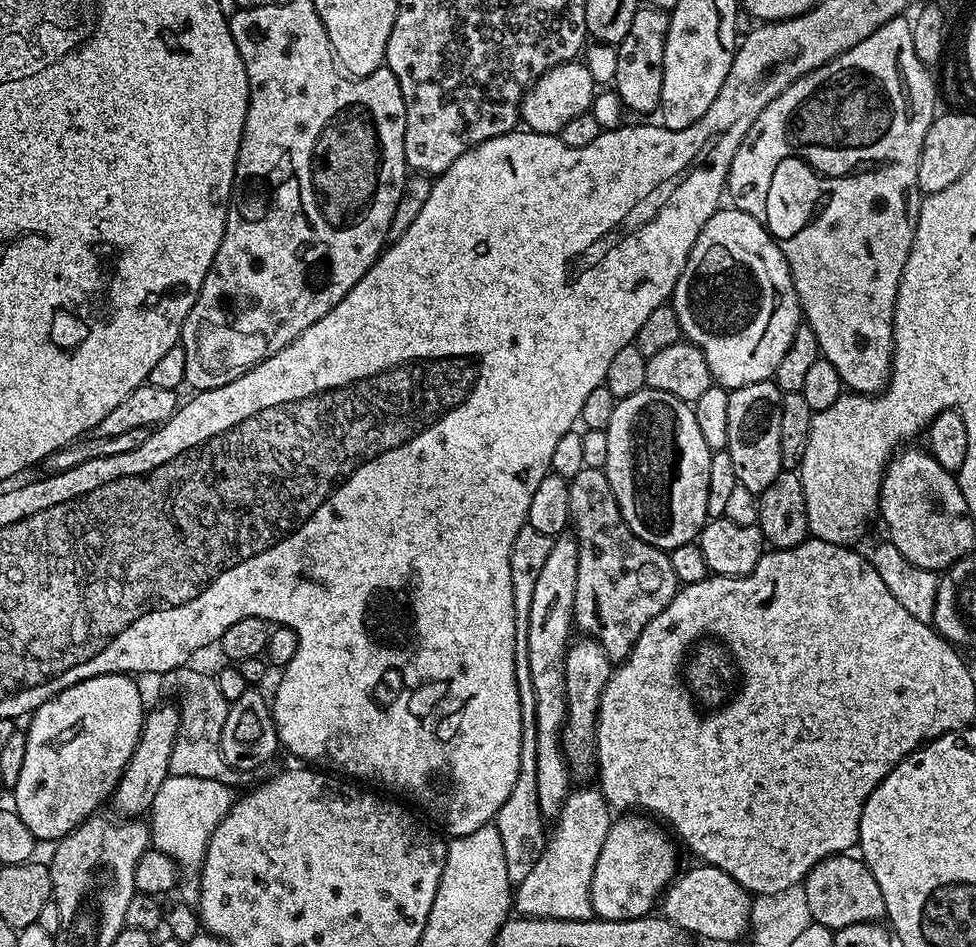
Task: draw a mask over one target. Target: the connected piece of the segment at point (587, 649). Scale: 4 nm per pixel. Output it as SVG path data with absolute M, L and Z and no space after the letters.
M580 638L568 650L566 658L566 690L568 716L564 719L562 747L568 767L580 776L593 775L596 758L596 722L600 714L600 693L612 677L613 661L595 638Z

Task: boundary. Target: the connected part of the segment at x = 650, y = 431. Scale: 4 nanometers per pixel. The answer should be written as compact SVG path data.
M646 387L638 394L630 394L630 398L616 401L616 409L606 431L610 450L606 453L603 470L608 475L610 490L614 490L614 498L622 510L626 526L630 526L642 542L655 548L671 550L693 543L708 520L706 494L710 486L713 451L706 446L702 430L698 430L698 418L694 418L692 404L674 398L674 394L662 394L662 390Z

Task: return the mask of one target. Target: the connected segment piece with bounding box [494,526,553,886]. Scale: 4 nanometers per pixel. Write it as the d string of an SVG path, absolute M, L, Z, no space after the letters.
M524 527L514 538L512 557L510 558L510 574L514 586L514 610L516 611L516 657L514 670L518 682L518 702L522 706L522 750L520 751L520 773L514 782L514 790L510 790L510 798L502 802L502 810L498 810L494 821L498 830L498 838L502 838L502 854L506 854L506 874L508 880L517 886L526 878L534 864L541 858L546 843L544 824L546 817L538 806L538 784L536 774L536 758L538 756L538 730L534 714L534 681L530 678L530 660L528 658L528 615L530 602L534 595L534 585L538 573L550 555L553 537L538 534L538 530Z

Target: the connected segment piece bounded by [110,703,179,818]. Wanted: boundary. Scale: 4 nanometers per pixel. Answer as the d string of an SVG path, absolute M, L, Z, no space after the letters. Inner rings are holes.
M175 703L164 704L161 708L147 709L142 726L142 734L138 738L138 746L134 746L134 754L130 754L130 762L126 762L126 770L118 782L116 791L110 797L110 808L120 818L140 818L151 810L154 798L167 780L170 772L170 756L174 749L174 740L178 735L179 707Z

